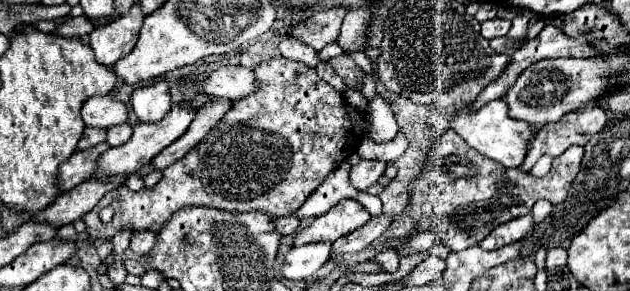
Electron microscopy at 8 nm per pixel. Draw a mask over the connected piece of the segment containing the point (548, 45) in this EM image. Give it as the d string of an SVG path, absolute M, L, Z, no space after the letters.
M545 25L545 29L543 29L535 39L525 41L525 43L509 57L507 69L501 73L499 79L491 81L491 83L477 95L477 99L475 99L473 107L471 107L471 111L481 109L483 105L487 105L487 103L493 101L493 99L501 99L501 97L507 93L507 89L517 81L517 77L519 77L529 65L533 65L533 63L537 63L537 61L541 61L541 59L557 59L557 57L593 57L593 47L585 47L585 43L579 43L579 39L571 39L569 35L563 33L563 29L559 29L559 27L555 27L555 25Z

